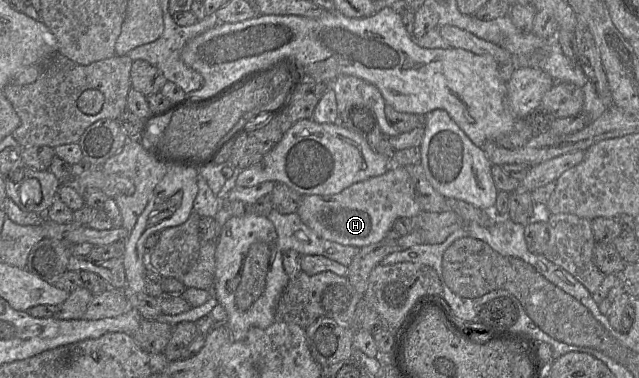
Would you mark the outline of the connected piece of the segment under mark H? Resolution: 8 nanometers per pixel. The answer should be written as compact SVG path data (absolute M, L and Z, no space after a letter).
M391 162L391 167L383 175L354 183L338 194L303 196L296 213L302 222L322 239L345 246L362 248L382 241L387 232L393 229L393 223L397 218L414 218L420 212L421 208L414 198L412 179L408 171L404 166L394 165Z

